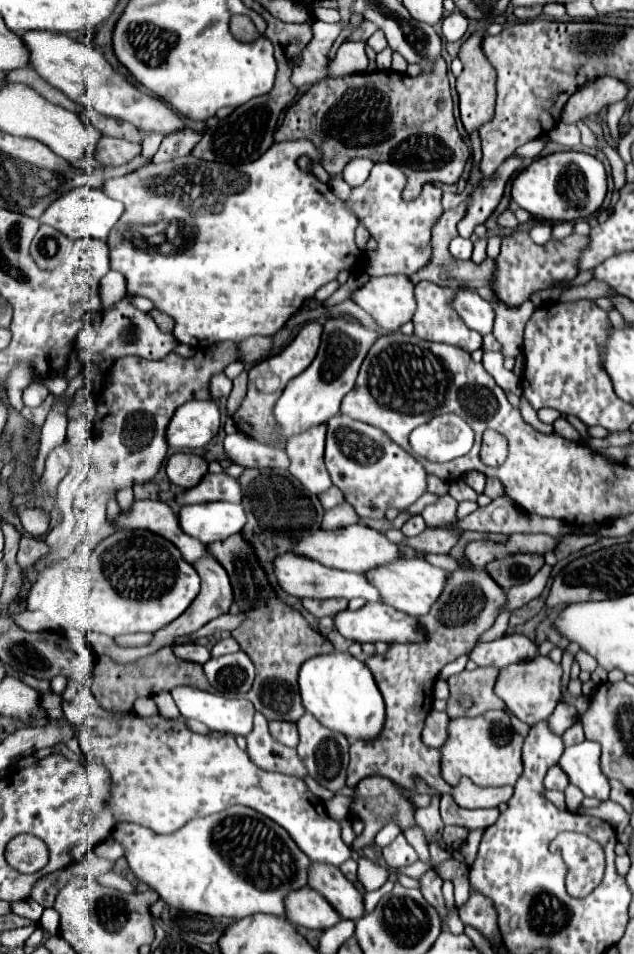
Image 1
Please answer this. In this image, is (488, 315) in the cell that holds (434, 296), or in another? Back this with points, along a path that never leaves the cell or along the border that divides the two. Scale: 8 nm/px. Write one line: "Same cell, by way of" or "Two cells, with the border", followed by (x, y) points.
Two cells, with the border (455, 289), (450, 306), (457, 312), (457, 315), (461, 317), (469, 329), (478, 331), (483, 336)

